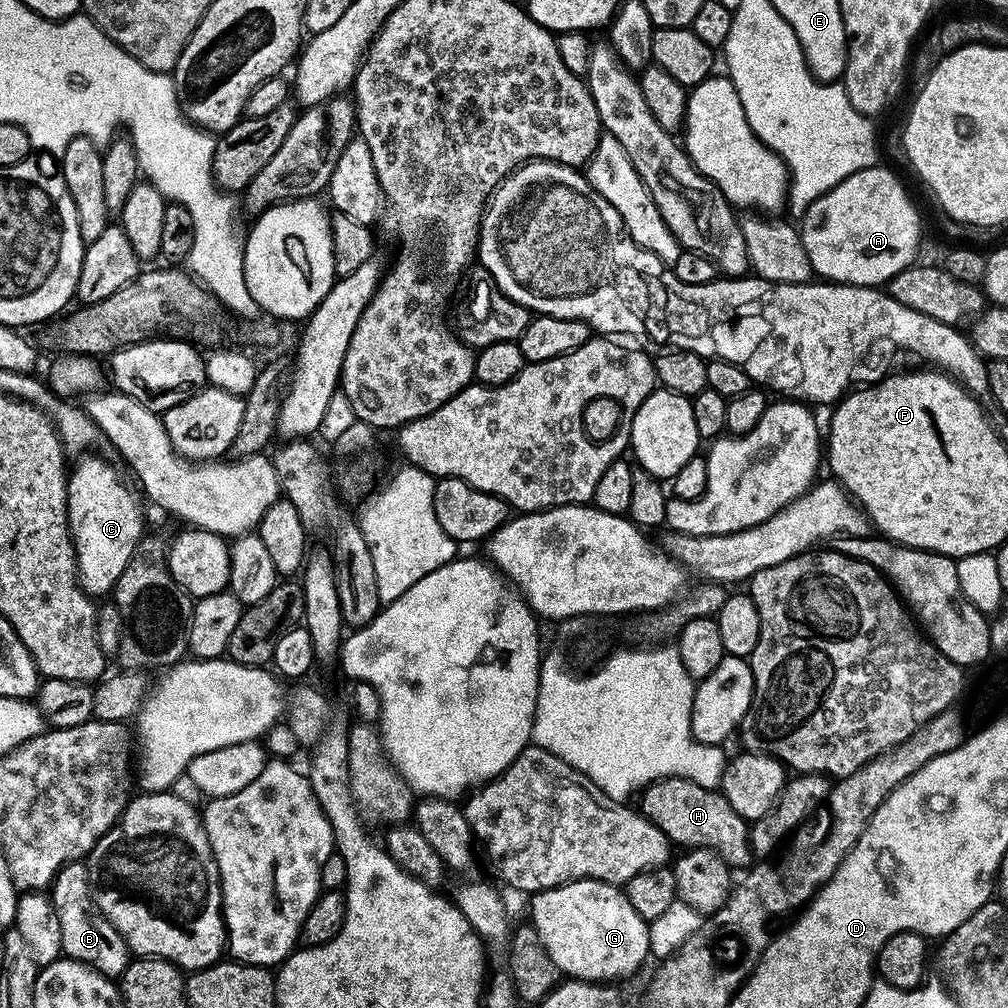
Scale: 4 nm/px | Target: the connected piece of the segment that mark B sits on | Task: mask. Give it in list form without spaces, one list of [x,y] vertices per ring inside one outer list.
[[[83,863],[68,865],[60,872],[59,879],[50,890],[52,904],[58,910],[59,921],[62,922],[64,956],[75,964],[84,964],[101,972],[103,976],[123,978],[129,972],[134,953],[101,910],[93,873],[91,876],[84,867]]]

